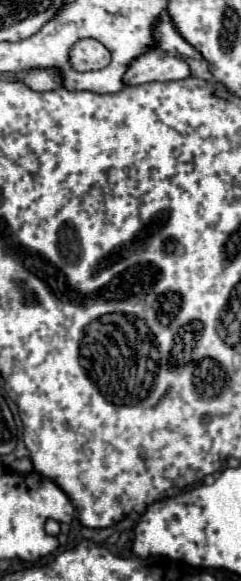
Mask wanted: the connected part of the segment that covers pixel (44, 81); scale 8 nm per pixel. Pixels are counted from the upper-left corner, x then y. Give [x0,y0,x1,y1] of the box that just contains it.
[27,70,61,92]

